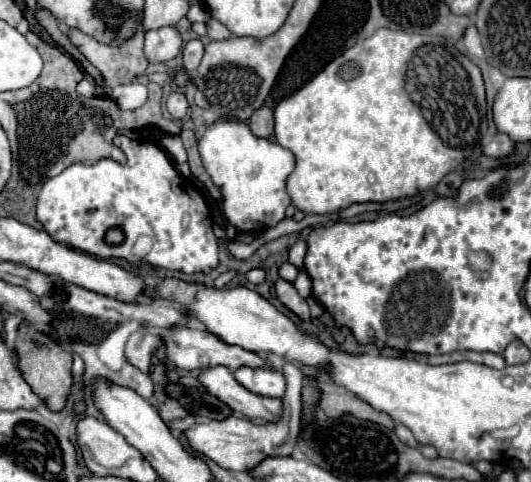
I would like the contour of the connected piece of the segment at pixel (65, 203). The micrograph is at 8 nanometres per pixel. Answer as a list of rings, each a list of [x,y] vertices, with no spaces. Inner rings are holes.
[[[124,135],[114,137],[114,145],[120,147],[126,155],[126,163],[120,165],[112,159],[102,159],[94,165],[82,165],[74,163],[68,169],[64,169],[60,175],[48,179],[38,193],[36,203],[36,219],[44,225],[44,231],[56,241],[64,243],[76,251],[108,259],[108,257],[120,257],[128,261],[136,261],[136,255],[132,253],[134,243],[138,237],[150,237],[152,249],[144,255],[144,261],[154,267],[164,267],[180,273],[210,273],[218,265],[218,239],[212,233],[212,218],[204,197],[192,187],[190,193],[190,181],[184,179],[174,165],[170,163],[168,155],[152,145],[152,143],[140,143],[134,139],[128,139]],[[120,231],[120,241],[112,241],[112,237]]]

